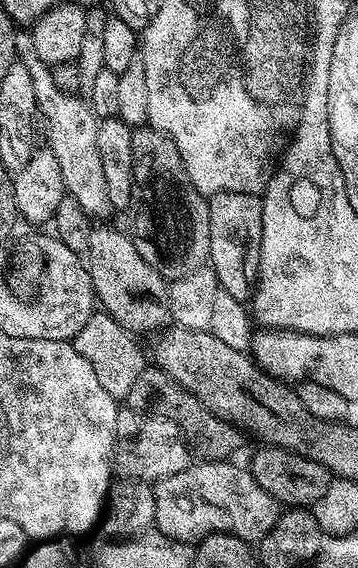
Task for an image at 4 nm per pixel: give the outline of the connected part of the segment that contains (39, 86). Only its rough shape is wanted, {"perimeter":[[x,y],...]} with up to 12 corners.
{"perimeter":[[52,67],[30,69],[43,138],[65,192],[94,221],[113,214],[87,98],[62,93]]}

